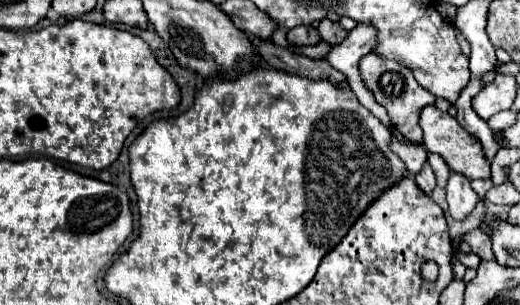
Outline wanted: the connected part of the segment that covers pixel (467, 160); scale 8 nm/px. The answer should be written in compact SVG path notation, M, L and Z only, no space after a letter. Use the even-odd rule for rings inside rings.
M424 106L422 114L420 114L420 128L424 130L426 150L434 152L434 154L440 154L452 172L460 172L470 180L490 176L490 164L484 158L480 142L472 134L468 134L458 124L458 120L452 118L448 112L440 112L436 106Z

